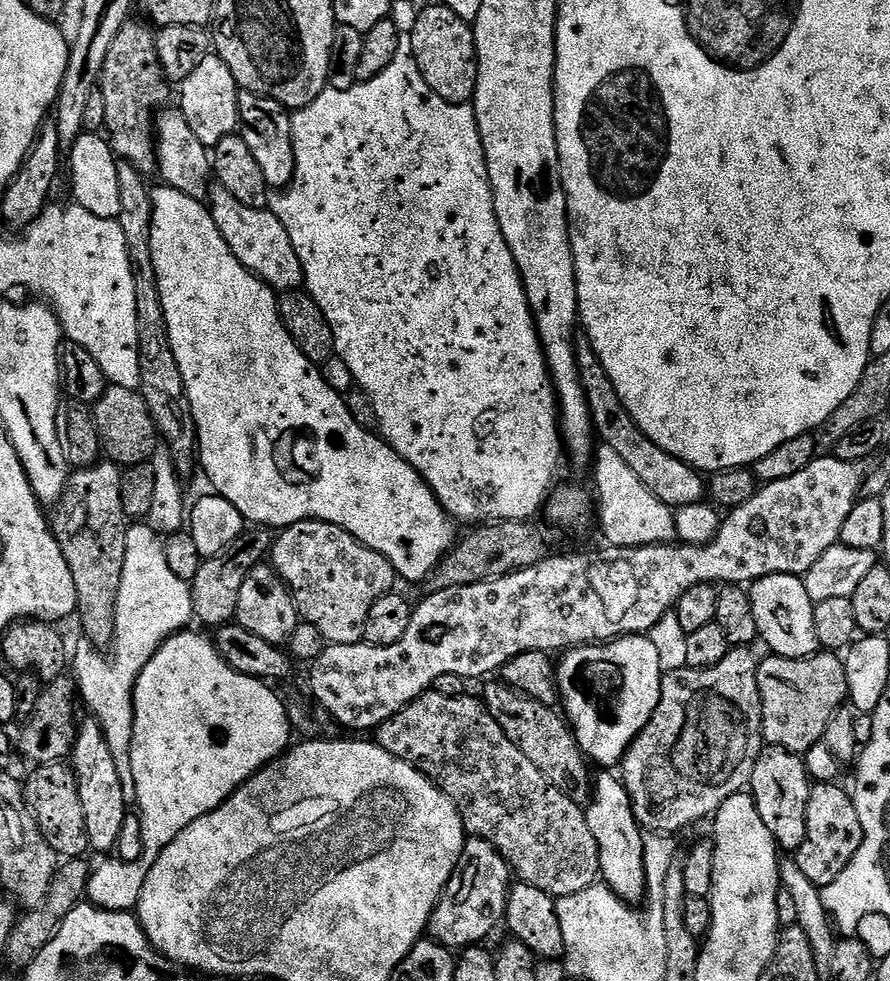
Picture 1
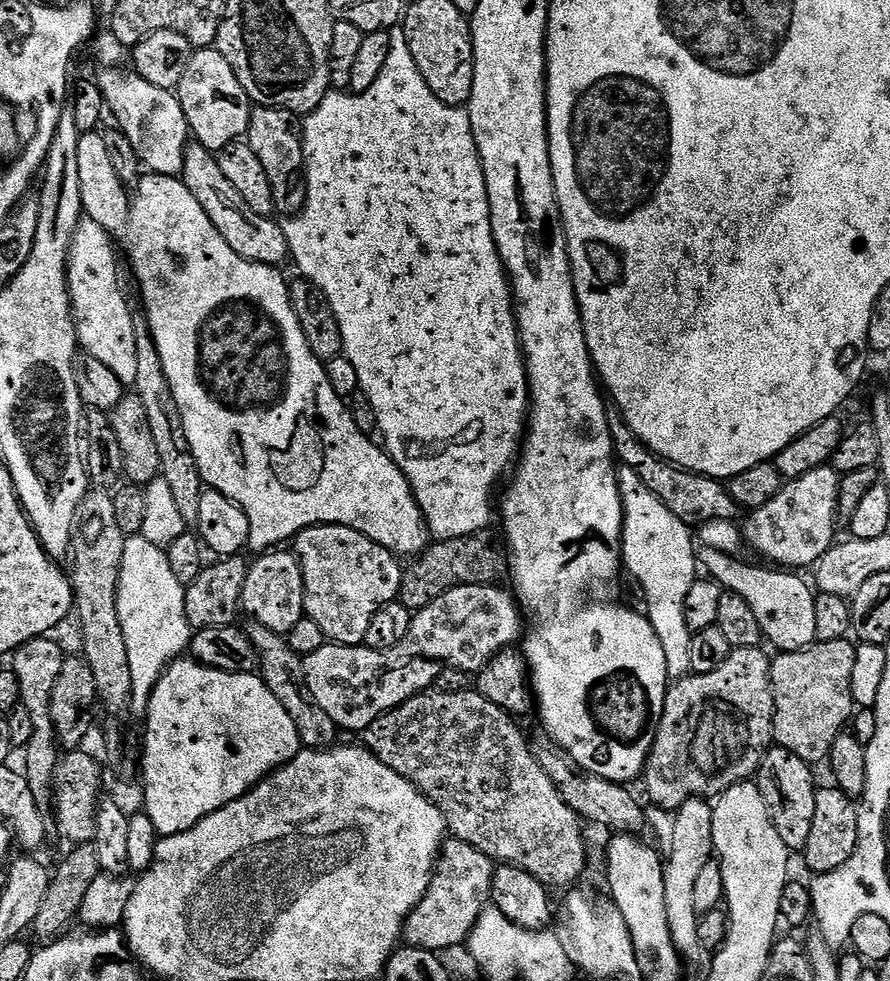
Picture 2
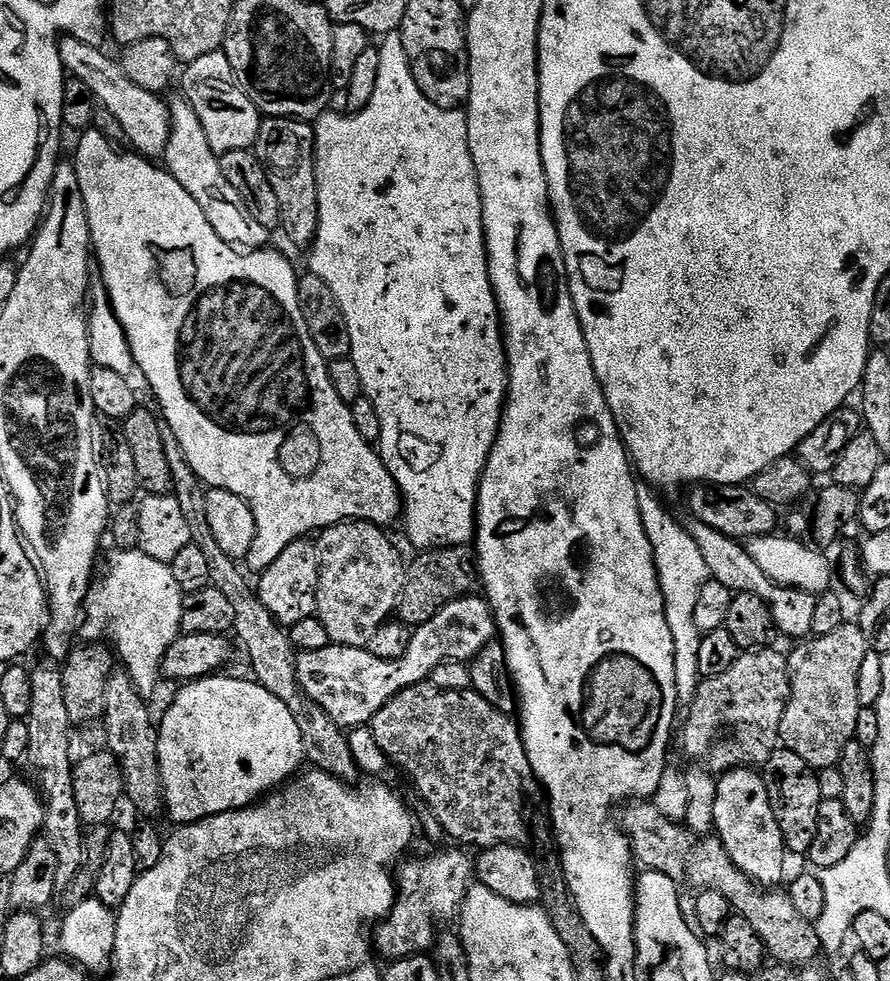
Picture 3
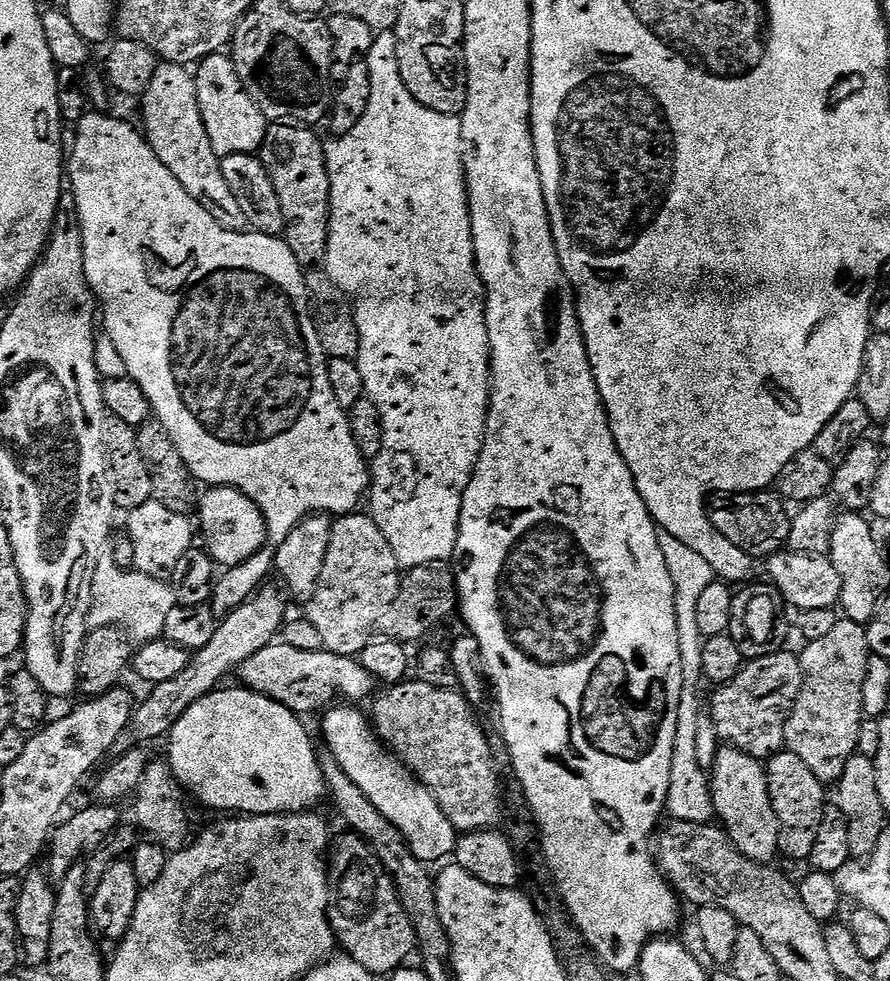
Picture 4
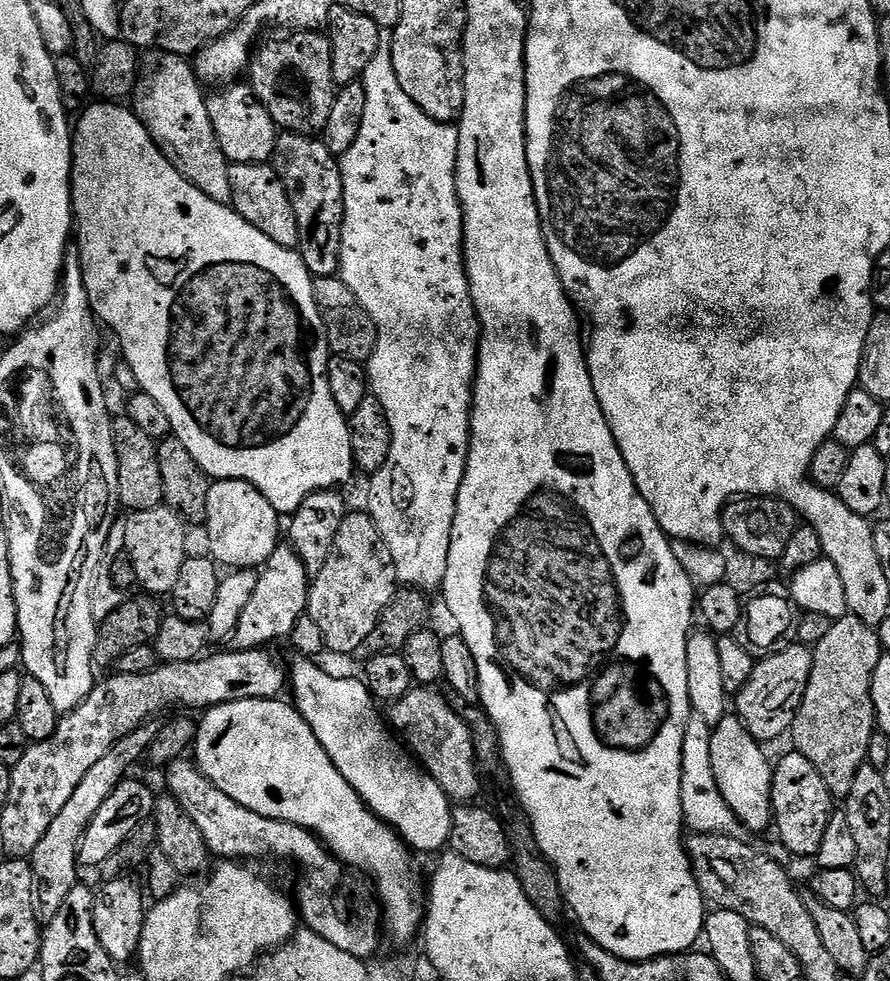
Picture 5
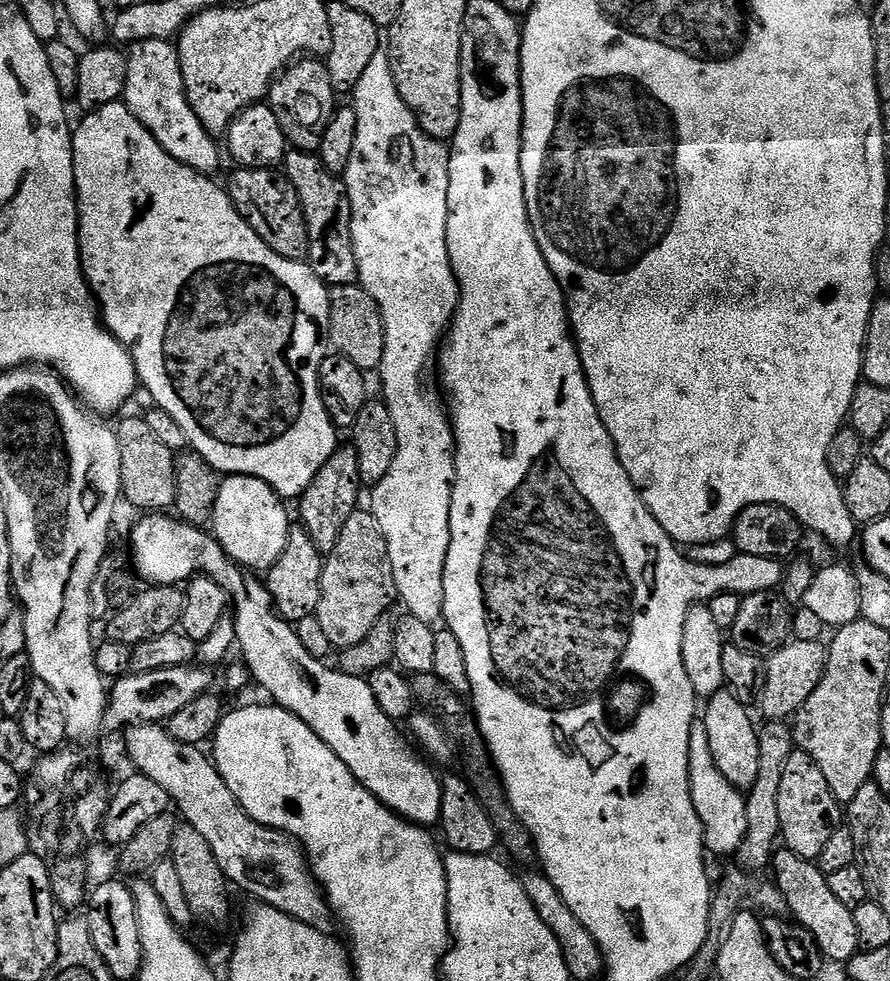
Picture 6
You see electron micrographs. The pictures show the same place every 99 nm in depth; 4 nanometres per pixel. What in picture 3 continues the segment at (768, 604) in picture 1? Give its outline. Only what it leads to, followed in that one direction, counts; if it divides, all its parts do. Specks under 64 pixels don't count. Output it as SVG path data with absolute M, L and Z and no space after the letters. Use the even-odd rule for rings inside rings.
M699 522L689 523L687 529L688 533L694 538L694 542L698 542L698 550L702 550L702 558L706 558L708 575L711 579L722 582L722 586L729 588L733 594L745 592L769 601L772 605L772 617L776 623L776 630L781 637L800 636L799 638L804 638L809 635L810 621L817 601L817 597L813 593L795 590L777 591L772 580L766 578L766 574L762 574L762 570L758 570L758 566L749 563L745 567L746 569L740 568L742 548L737 541L731 540L731 538L722 535L718 530ZM775 591L778 593L777 596Z

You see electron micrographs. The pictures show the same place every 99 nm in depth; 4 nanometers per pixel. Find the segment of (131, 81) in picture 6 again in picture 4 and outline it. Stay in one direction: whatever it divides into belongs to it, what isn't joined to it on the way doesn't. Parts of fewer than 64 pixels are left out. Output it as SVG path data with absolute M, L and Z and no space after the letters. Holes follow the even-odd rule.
M157 63L154 70L154 78L150 78L150 86L146 86L142 97L144 103L144 124L142 131L148 137L148 145L162 158L162 166L182 182L186 194L194 198L214 217L224 228L244 230L248 228L246 214L242 214L234 193L230 191L230 185L220 169L221 157L214 154L214 146L210 146L210 134L206 134L206 122L202 122L202 110L198 110L198 90L196 89L196 77L185 65Z

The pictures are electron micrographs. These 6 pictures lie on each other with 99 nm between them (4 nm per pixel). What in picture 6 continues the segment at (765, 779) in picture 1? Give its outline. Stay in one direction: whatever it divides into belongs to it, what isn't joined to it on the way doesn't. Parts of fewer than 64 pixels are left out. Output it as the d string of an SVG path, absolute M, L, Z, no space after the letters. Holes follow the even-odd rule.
M794 750L782 770L781 785L778 786L778 817L780 836L785 849L798 854L803 860L819 861L822 846L842 824L842 805L830 794L822 770L814 766L814 758L805 752Z

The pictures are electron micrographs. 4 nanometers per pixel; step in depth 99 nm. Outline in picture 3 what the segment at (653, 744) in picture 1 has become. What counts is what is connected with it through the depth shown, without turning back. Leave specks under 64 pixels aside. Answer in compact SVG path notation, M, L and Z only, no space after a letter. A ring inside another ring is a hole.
M769 646L741 651L734 666L730 666L726 674L718 674L709 680L701 679L691 704L687 705L688 717L685 720L683 717L678 732L678 744L680 740L685 754L692 762L699 762L713 774L733 772L736 768L755 769L767 762L781 747L780 727L782 714L786 714L790 698L790 674L787 655L783 651L775 652L774 649Z

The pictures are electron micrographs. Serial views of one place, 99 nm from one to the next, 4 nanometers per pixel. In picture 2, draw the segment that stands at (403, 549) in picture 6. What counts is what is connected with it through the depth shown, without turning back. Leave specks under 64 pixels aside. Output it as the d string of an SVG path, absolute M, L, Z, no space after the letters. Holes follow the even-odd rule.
M397 26L391 29L391 33L390 58L386 58L386 66L382 70L382 74L378 74L378 82L374 82L374 86L370 86L370 90L357 92L355 94L345 94L340 90L329 91L328 95L324 97L324 101L321 102L315 110L303 117L302 139L304 141L304 159L306 161L304 177L308 183L306 202L300 212L283 221L282 227L288 239L288 251L290 253L291 263L296 263L296 268L300 271L297 273L299 273L303 279L309 280L314 286L318 286L318 290L322 290L322 294L326 294L326 298L334 310L334 318L338 318L338 326L342 330L342 342L344 343L343 355L347 356L350 362L354 362L354 371L358 374L360 392L368 399L370 406L374 406L379 439L382 441L383 447L388 453L388 457L402 470L402 474L406 474L406 478L410 482L412 492L415 494L416 501L420 507L420 513L424 515L424 522L429 533L431 533L436 540L466 538L475 532L485 531L485 529L489 527L488 523L490 523L491 520L493 523L494 500L492 504L492 491L495 490L496 483L498 483L500 479L502 479L501 481L505 479L504 471L506 471L508 467L508 471L513 467L514 461L517 459L522 447L522 441L526 435L528 413L530 411L528 365L524 363L524 352L520 348L520 331L516 325L516 305L512 299L512 285L508 279L508 273L504 271L504 263L498 254L496 243L494 242L494 234L492 233L492 211L490 210L490 202L488 201L486 178L482 170L480 151L474 142L474 130L470 126L467 107L461 106L455 108L446 102L442 102L434 94L434 90L430 90L430 86L426 86L426 82L418 70L418 62L414 62L414 54L410 54L410 46L406 42L406 34L404 33L403 27Z

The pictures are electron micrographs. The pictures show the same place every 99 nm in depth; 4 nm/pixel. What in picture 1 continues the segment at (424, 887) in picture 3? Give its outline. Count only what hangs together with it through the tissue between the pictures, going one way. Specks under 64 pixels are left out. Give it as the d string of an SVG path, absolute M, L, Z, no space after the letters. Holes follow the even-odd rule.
M469 839L464 845L460 865L444 887L440 901L432 911L428 923L431 939L453 950L463 950L484 942L496 927L501 927L508 901L508 889L513 880L508 864L498 854L498 850L490 846L490 842Z

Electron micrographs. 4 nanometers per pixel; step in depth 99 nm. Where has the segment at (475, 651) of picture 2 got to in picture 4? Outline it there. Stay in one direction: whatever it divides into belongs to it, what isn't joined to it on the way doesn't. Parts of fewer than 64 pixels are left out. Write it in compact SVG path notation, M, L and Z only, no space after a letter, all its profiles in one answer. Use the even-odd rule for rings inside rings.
M283 642L267 644L258 650L258 654L254 654L254 658L246 658L246 662L242 662L238 669L239 676L239 683L243 687L297 714L319 713L336 701L360 702L356 700L364 700L368 695L373 695L374 687L372 675L361 666L359 659L339 656L333 652L294 650L294 646L286 646Z

